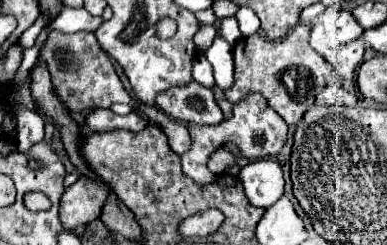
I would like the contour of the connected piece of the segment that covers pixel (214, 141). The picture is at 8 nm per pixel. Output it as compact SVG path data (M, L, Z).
M252 93L246 101L240 101L234 105L234 117L230 121L222 121L222 125L212 125L212 127L202 127L202 125L188 125L190 135L194 139L192 149L184 153L181 158L183 172L191 177L196 183L205 186L215 181L216 176L212 174L206 163L208 157L224 145L236 145L240 155L246 159L264 159L270 155L278 155L286 143L288 135L288 125L286 121L266 105L264 97L258 97L258 93Z

